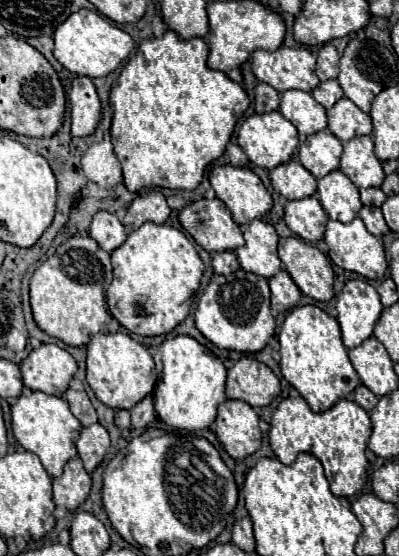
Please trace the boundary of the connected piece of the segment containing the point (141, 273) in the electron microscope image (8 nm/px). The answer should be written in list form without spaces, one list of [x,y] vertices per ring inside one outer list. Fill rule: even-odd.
[[[152,222],[142,224],[126,238],[126,242],[120,248],[112,252],[112,266],[114,266],[114,280],[106,292],[108,310],[126,330],[138,336],[162,336],[172,332],[188,316],[204,272],[204,264],[194,244],[180,230],[168,224],[152,224]]]

